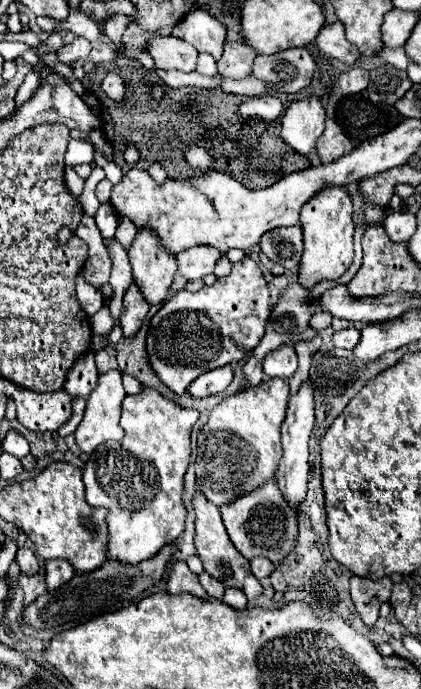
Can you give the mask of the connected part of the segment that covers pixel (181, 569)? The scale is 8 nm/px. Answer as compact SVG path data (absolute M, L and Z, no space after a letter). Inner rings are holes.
M185 562L173 564L173 568L169 572L167 592L169 594L191 594L191 596L197 596L197 598L207 598L207 592L203 590L197 576L187 568Z

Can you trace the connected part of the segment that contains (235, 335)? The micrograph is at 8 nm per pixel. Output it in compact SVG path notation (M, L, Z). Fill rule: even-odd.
M245 256L229 276L219 278L211 288L199 292L175 292L151 318L145 350L151 370L175 394L185 394L187 386L201 374L237 364L263 338L269 318L269 290L259 264Z

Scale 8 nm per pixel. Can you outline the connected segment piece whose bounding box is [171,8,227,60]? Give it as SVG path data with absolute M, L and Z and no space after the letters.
M197 8L197 10L189 12L179 22L179 26L173 28L171 34L189 42L199 52L207 52L215 60L219 60L221 52L223 52L225 32L227 32L227 28L223 28L223 24L219 20L215 20L215 16L211 16L207 10Z

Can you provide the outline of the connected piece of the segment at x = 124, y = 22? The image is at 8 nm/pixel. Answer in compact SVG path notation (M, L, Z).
M125 14L111 16L111 18L105 22L105 34L107 34L115 44L121 44L121 36L123 36L123 32L127 30L129 24L131 24L131 18L125 16Z

